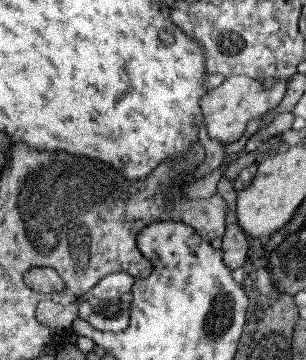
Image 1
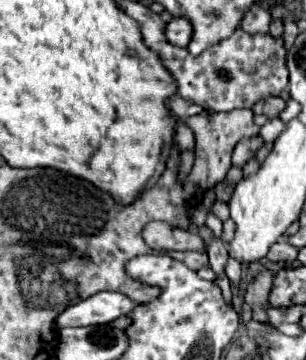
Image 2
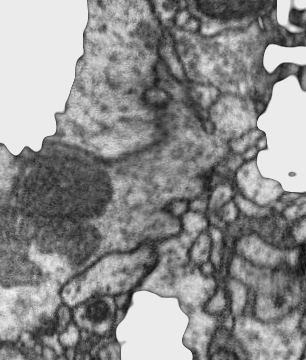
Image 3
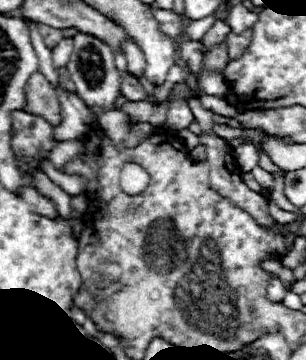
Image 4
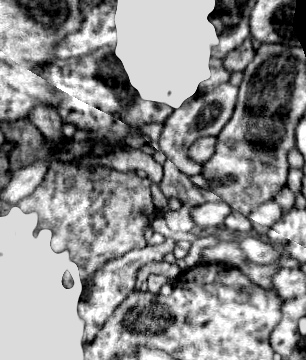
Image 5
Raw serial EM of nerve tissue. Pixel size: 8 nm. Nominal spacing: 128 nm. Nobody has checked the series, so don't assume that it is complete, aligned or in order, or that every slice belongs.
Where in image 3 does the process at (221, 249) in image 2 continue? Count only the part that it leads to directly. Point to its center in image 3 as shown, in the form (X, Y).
(223, 194)

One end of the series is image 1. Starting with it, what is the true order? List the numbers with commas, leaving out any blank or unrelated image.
1, 2, 3, 4, 5

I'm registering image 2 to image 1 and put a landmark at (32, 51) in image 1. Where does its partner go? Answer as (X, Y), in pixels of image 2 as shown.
(29, 76)

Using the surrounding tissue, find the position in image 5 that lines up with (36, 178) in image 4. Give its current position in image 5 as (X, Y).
(94, 76)

